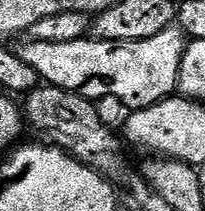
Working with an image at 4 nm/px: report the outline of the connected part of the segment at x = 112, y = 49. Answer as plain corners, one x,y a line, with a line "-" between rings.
173,25
169,30
157,33
157,37
145,37
145,41
101,41
100,39
92,39
90,37
84,37
77,41
65,41
64,43
54,43
53,41
23,41
23,44
17,47
17,54
21,57
21,61
25,61
25,65
29,65
29,69
33,69
33,73
37,73
40,80
48,87
76,91
79,95
83,95
92,101
116,99
117,102
124,103
127,109
131,111
143,111
146,107
157,105
161,100
176,94
179,85
179,69
181,67
184,46
185,36
183,32
179,30
178,26

